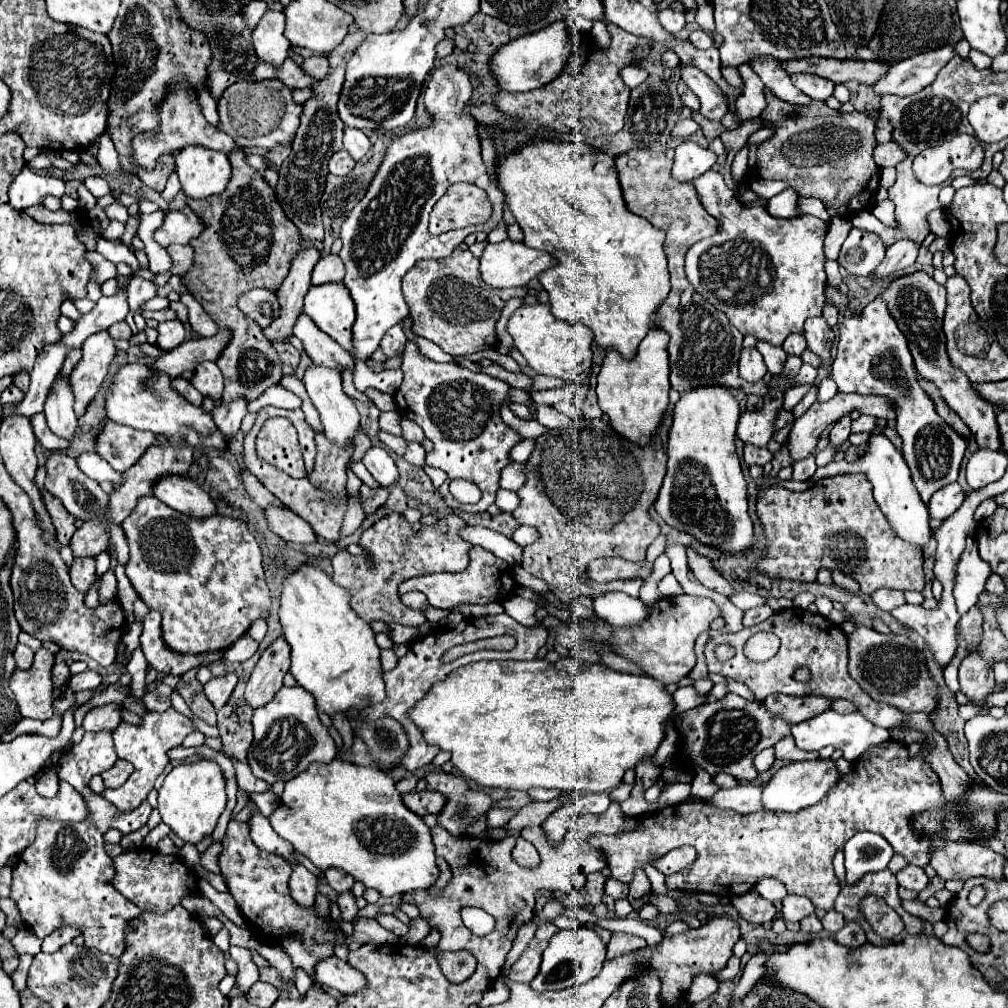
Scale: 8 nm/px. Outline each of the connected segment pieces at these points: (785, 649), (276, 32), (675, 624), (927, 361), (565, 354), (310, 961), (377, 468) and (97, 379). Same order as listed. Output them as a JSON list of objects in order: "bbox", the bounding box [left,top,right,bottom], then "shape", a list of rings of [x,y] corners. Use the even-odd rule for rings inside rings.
[{"bbox":[705,609,909,729],"shape":[[[785,609],[785,611],[777,611],[773,613],[769,619],[765,619],[763,623],[757,623],[753,627],[745,627],[739,633],[719,633],[715,637],[709,637],[707,645],[705,645],[705,659],[707,659],[707,667],[709,673],[721,673],[723,677],[729,677],[733,681],[745,683],[759,701],[763,701],[767,695],[771,693],[783,693],[783,695],[791,695],[791,697],[803,697],[803,695],[825,695],[825,697],[833,697],[833,699],[847,699],[853,701],[859,707],[859,713],[863,717],[867,717],[871,723],[883,727],[883,729],[895,729],[901,727],[909,721],[909,715],[891,707],[891,705],[883,705],[877,701],[871,701],[871,697],[867,697],[867,693],[863,693],[863,689],[859,689],[859,685],[849,677],[847,671],[847,635],[843,633],[843,629],[839,625],[835,625],[833,621],[829,621],[827,617],[819,615],[819,613],[809,613],[805,609]],[[757,631],[769,631],[775,633],[781,639],[781,647],[779,653],[765,661],[765,663],[755,663],[749,661],[743,655],[743,647],[747,643],[747,639],[751,635],[755,635]],[[719,643],[729,643],[737,649],[737,655],[729,661],[717,661],[713,649]],[[807,667],[811,677],[809,681],[795,681],[795,671]]]},{"bbox":[253,11,289,65],"shape":[[[267,11],[253,31],[253,49],[261,63],[281,65],[289,57],[289,41],[283,35],[285,13]]]},{"bbox":[577,595,719,685],"shape":[[[677,595],[677,597],[663,597],[651,609],[649,615],[635,627],[613,627],[607,621],[601,623],[599,617],[585,621],[577,621],[581,629],[579,641],[587,641],[597,653],[611,645],[613,653],[633,661],[645,675],[669,685],[679,683],[683,677],[691,673],[697,663],[695,657],[695,641],[697,637],[709,629],[709,623],[719,617],[719,607],[705,597],[693,595]]]},{"bbox":[881,271,1001,449],"shape":[[[917,271],[891,281],[881,297],[887,297],[887,305],[891,305],[891,315],[895,317],[895,321],[899,321],[899,329],[903,329],[903,335],[909,339],[919,377],[931,381],[939,389],[941,399],[965,421],[979,447],[1001,449],[993,407],[973,389],[973,383],[967,379],[967,375],[951,365],[945,351],[945,333],[941,329],[945,315],[945,287],[937,285],[927,273]]]},{"bbox":[507,303,593,381],"shape":[[[549,303],[521,305],[507,321],[507,333],[513,337],[517,351],[535,369],[535,373],[559,377],[563,381],[573,381],[581,373],[591,369],[591,341],[593,333],[579,323],[559,321],[551,315]]]},{"bbox":[279,935,333,977],"shape":[[[291,935],[291,937],[285,937],[279,941],[281,949],[291,957],[293,965],[295,967],[303,967],[311,977],[313,977],[313,969],[315,965],[323,959],[323,957],[329,957],[333,953],[333,943],[327,941],[327,943],[313,943],[313,945],[305,945],[299,937]]]},{"bbox":[363,447,399,487],"shape":[[[371,447],[363,457],[363,465],[383,487],[393,487],[399,481],[399,471],[395,467],[395,461],[389,457],[385,449]]]},{"bbox":[69,331,113,417],"shape":[[[99,331],[87,337],[87,341],[83,343],[83,361],[69,375],[69,385],[75,397],[73,409],[77,417],[85,413],[87,405],[97,395],[113,357],[113,337],[107,331]]]}]

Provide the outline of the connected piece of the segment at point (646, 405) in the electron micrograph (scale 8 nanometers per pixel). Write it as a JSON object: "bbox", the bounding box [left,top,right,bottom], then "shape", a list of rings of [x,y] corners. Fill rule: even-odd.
{"bbox":[597,329,669,445],"shape":[[[651,329],[641,341],[637,357],[627,361],[619,353],[609,351],[603,367],[597,375],[597,401],[601,411],[609,417],[611,427],[625,439],[647,445],[659,431],[663,415],[669,407],[669,355],[667,355],[667,333],[663,329]]]}

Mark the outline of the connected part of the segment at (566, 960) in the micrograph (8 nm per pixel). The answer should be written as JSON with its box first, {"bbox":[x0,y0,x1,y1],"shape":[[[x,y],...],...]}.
{"bbox":[529,927,605,991],"shape":[[[579,927],[575,931],[557,931],[549,939],[547,949],[543,951],[541,969],[535,975],[535,981],[531,981],[529,985],[535,991],[559,991],[571,985],[583,985],[599,973],[603,961],[605,961],[605,945],[593,929]]]}

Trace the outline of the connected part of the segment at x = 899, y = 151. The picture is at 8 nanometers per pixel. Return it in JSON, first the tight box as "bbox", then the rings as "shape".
{"bbox":[873,139,907,167],"shape":[[[891,139],[889,143],[877,145],[873,157],[875,157],[875,163],[877,163],[879,167],[889,167],[889,165],[901,163],[901,161],[907,157],[907,153],[905,153],[905,149],[903,149],[897,141]]]}

